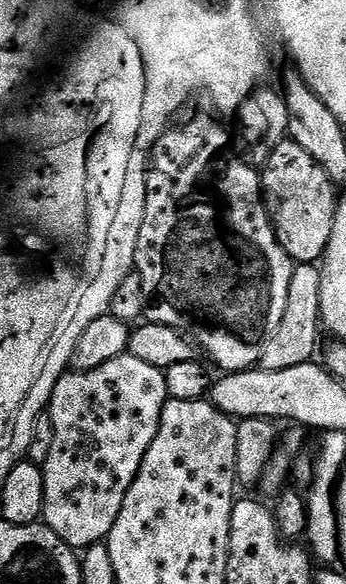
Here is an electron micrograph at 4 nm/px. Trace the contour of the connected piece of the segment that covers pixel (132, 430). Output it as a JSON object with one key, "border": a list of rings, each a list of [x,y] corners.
{"border":[[[127,353],[106,361],[106,365],[93,371],[69,370],[54,385],[50,404],[54,445],[50,445],[50,457],[46,457],[42,464],[42,521],[54,529],[66,545],[73,549],[87,549],[107,540],[110,529],[114,529],[114,521],[118,521],[118,513],[122,513],[122,501],[126,501],[126,493],[130,485],[134,485],[134,477],[138,477],[150,445],[154,445],[168,401],[164,371],[154,365],[146,365],[146,361],[138,361],[138,357]]]}

